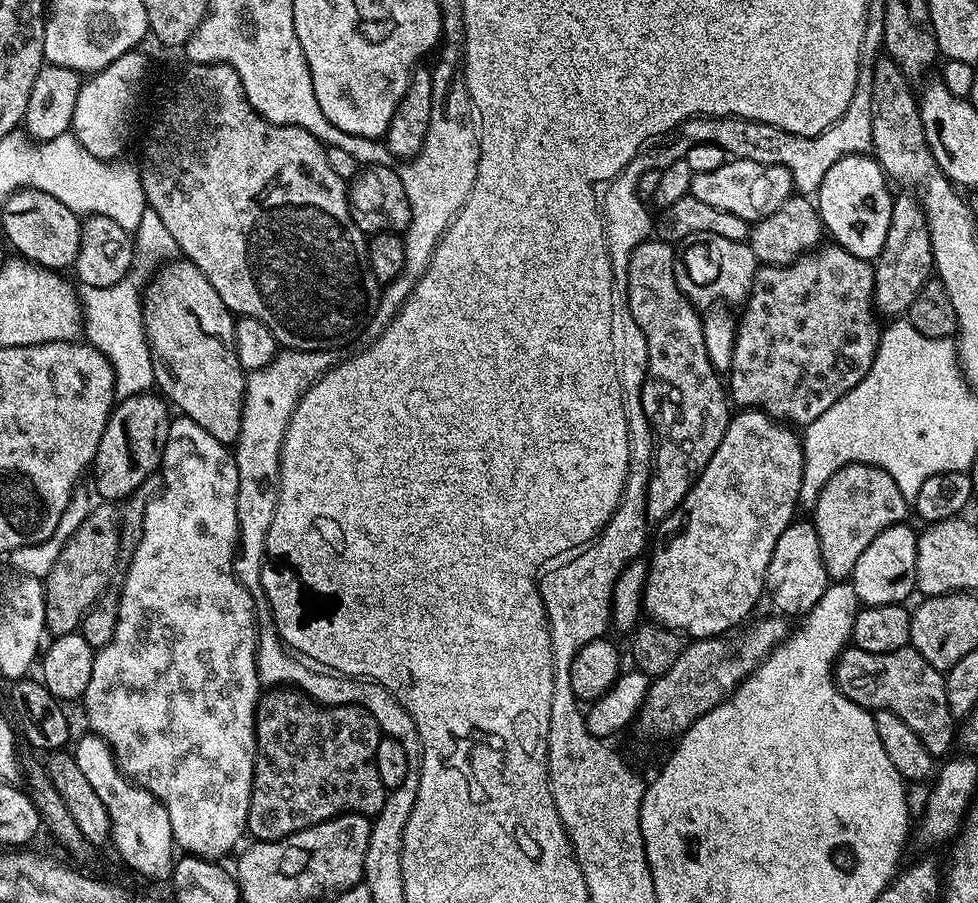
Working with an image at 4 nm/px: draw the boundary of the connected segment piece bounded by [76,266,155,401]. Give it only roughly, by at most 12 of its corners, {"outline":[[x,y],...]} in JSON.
{"outline":[[134,266],[114,286],[80,284],[83,335],[110,362],[121,401],[151,391]]}

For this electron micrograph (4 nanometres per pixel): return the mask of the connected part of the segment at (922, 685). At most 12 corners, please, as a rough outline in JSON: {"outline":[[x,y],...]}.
{"outline":[[848,646],[836,688],[890,710],[934,758],[958,727],[945,673],[910,646],[870,654]]}

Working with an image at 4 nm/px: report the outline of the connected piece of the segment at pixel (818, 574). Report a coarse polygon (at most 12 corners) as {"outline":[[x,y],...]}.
{"outline":[[793,521],[765,589],[781,615],[803,617],[830,581],[816,528]]}

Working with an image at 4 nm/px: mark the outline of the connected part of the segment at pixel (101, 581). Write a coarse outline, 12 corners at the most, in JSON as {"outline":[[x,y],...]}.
{"outline":[[100,502],[44,580],[47,635],[77,631],[112,581],[120,510]]}

